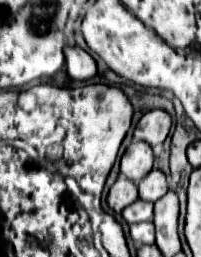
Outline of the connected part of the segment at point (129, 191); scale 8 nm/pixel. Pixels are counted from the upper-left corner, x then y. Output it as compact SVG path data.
M118 178L108 192L108 198L106 198L108 206L118 214L126 206L130 206L134 200L138 200L138 188L132 180L126 180L126 178Z

